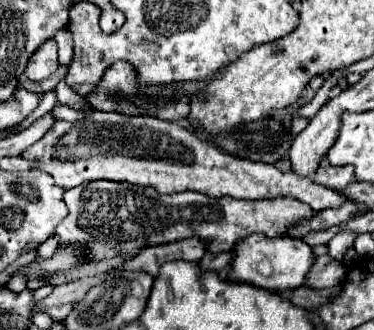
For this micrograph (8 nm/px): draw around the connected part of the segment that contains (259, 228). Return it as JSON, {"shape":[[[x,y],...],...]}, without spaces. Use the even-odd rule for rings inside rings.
{"shape":[[[95,180],[81,186],[75,186],[65,192],[65,204],[69,208],[67,218],[57,226],[55,234],[59,236],[59,246],[87,246],[87,262],[101,262],[111,260],[115,256],[129,256],[133,250],[141,250],[145,246],[165,244],[173,240],[183,240],[197,236],[207,242],[207,252],[221,254],[231,252],[239,240],[243,240],[249,234],[261,232],[267,236],[281,236],[285,230],[301,220],[311,218],[315,212],[305,206],[303,202],[295,198],[271,198],[271,200],[235,200],[231,196],[223,198],[211,198],[207,194],[199,192],[179,192],[179,194],[159,194],[157,190],[151,190],[151,186],[131,186],[129,182],[111,182],[111,180]]]}

